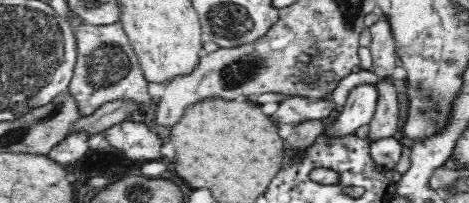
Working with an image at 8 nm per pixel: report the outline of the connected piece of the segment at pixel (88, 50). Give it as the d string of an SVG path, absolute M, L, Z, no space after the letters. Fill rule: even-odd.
M120 21L102 26L82 23L76 29L76 40L78 57L67 90L76 99L81 116L92 115L104 103L123 97L127 101L143 103L146 108L151 104L148 82Z

